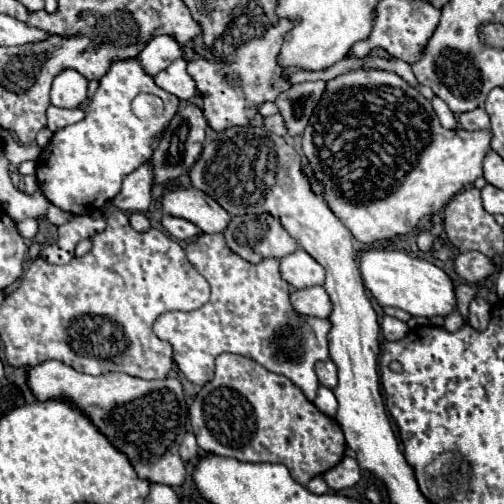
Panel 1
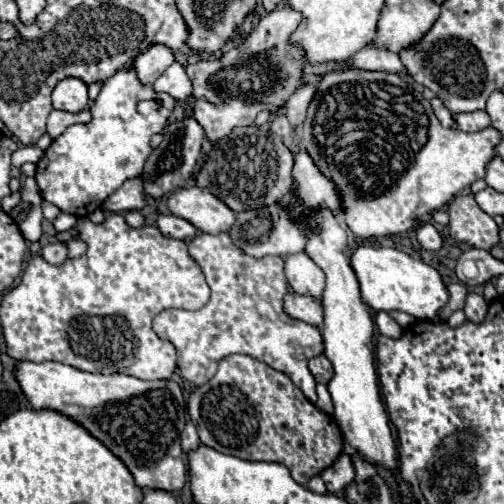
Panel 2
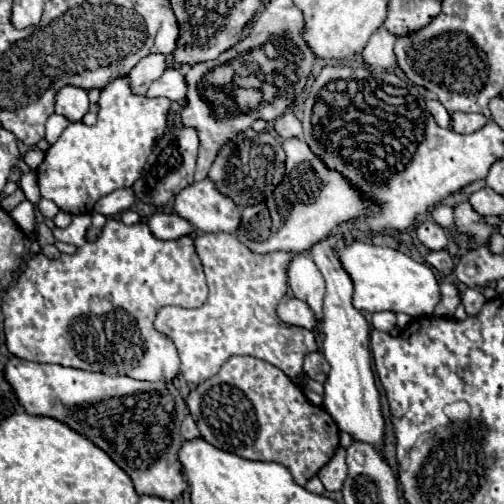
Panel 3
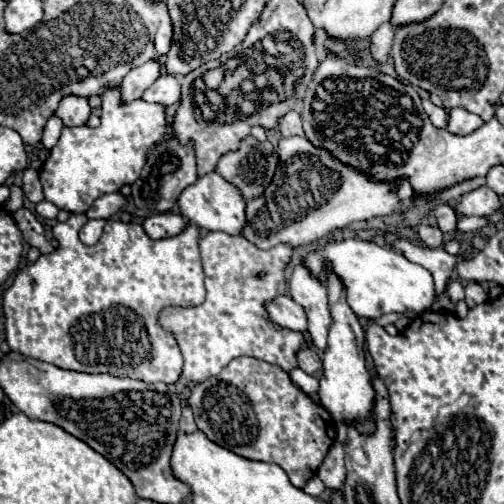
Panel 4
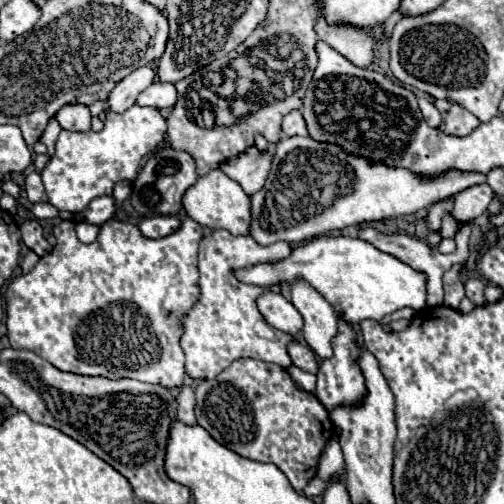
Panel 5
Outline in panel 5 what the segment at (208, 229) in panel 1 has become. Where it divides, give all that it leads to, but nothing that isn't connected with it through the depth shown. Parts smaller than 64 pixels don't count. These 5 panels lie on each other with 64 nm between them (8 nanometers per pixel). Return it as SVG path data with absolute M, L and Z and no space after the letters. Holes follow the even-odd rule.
M220 168L208 172L206 176L198 178L198 182L188 188L188 192L184 194L184 210L186 214L196 220L198 224L212 228L212 230L228 230L232 234L250 234L250 222L252 222L252 214L250 214L250 196L240 188L240 184L236 184L236 180L232 180L230 176L224 176L224 172Z

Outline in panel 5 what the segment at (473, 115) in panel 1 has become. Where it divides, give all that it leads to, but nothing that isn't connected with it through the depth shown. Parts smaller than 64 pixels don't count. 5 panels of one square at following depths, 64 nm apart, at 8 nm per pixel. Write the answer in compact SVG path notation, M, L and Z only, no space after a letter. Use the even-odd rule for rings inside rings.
M452 104L450 110L444 114L440 128L442 128L442 132L446 132L450 136L468 136L478 124L480 124L480 120L476 116L472 116L462 106Z

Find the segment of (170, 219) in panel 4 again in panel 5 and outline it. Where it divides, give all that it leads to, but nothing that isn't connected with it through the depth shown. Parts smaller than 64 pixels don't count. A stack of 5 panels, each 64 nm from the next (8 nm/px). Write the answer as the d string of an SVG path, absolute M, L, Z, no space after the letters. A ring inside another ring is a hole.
M152 216L152 218L144 218L138 222L138 228L146 238L168 236L176 232L178 226L180 226L180 220L174 216Z

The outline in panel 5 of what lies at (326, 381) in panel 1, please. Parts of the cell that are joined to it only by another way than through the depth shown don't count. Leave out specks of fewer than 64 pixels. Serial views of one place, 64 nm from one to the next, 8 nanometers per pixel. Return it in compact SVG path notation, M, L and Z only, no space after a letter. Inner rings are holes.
M292 340L288 344L288 354L290 354L294 366L298 366L302 370L308 370L308 372L316 372L318 370L318 358L306 344L300 344L300 342Z

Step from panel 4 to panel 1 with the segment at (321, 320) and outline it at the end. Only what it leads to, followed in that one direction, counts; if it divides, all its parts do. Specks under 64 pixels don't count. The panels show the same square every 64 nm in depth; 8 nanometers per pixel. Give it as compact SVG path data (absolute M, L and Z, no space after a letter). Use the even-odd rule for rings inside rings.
M296 250L294 254L284 256L280 272L282 278L296 290L324 286L324 268L306 250Z

